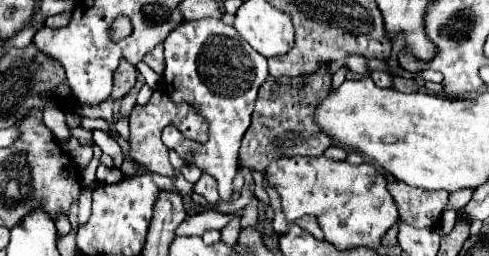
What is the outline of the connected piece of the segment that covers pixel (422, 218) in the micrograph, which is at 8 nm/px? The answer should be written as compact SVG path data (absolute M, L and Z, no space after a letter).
M391 184L391 194L399 206L399 222L409 226L437 228L441 222L441 212L449 202L447 190L425 190L407 184Z

